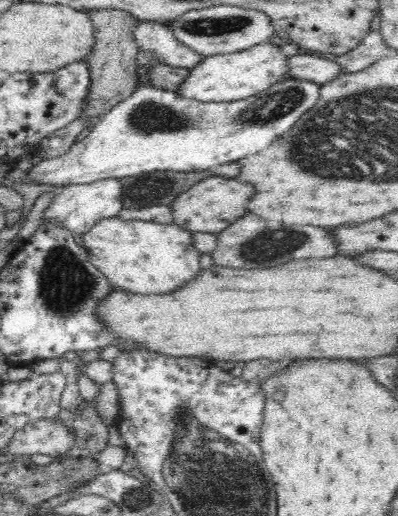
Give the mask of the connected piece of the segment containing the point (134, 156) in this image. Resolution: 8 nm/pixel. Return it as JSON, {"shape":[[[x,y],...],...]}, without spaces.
{"shape":[[[289,78],[273,84],[262,93],[231,102],[201,102],[183,98],[175,91],[151,85],[139,85],[135,92],[108,110],[92,128],[71,147],[67,154],[41,160],[30,171],[37,184],[67,186],[90,182],[122,179],[151,171],[175,170],[191,172],[213,170],[216,166],[243,159],[261,152],[281,134],[292,130],[295,122],[311,110],[321,96],[321,85],[315,82]]]}

